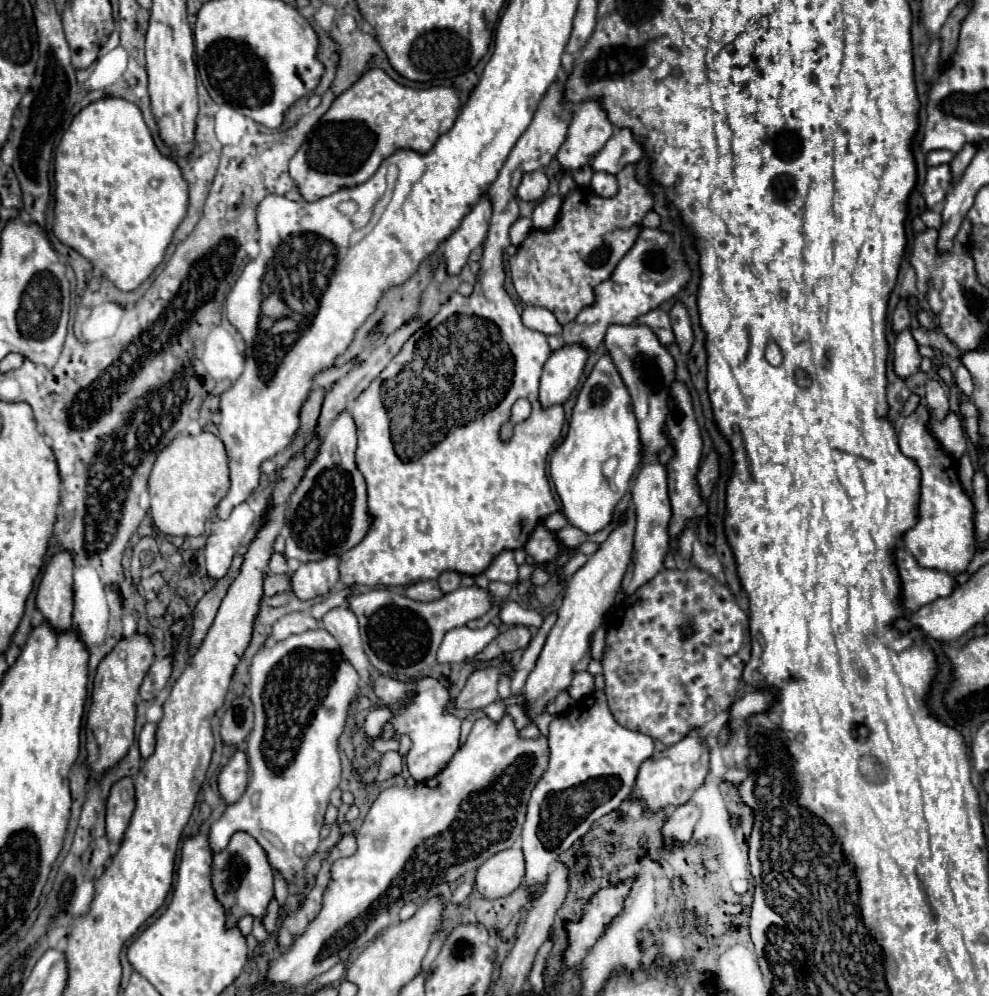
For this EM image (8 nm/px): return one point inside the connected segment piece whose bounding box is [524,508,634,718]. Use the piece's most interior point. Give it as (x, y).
(592, 590)

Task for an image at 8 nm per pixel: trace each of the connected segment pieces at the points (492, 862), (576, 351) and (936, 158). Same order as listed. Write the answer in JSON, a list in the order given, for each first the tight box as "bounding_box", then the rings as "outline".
[{"bounding_box":[476,846,524,898],"outline":[[[520,846],[490,856],[476,872],[476,888],[484,898],[502,898],[514,892],[524,878],[524,854]]]},{"bounding_box":[540,342,588,406],"outline":[[[580,342],[566,344],[550,354],[540,378],[540,402],[544,406],[562,404],[568,400],[582,376],[586,358],[588,348]]]},{"bounding_box":[926,150,952,166],"outline":[[[934,150],[926,154],[926,166],[938,166],[938,164],[946,164],[952,160],[952,152],[944,152],[944,150]]]}]

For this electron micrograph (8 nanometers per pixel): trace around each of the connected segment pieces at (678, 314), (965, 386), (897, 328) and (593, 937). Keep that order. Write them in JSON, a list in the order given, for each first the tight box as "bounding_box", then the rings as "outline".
[{"bounding_box":[670,300,694,352],"outline":[[[676,300],[672,310],[670,310],[670,322],[672,322],[672,330],[676,334],[676,342],[680,346],[686,346],[686,352],[688,352],[694,336],[692,336],[692,326],[690,326],[688,310],[686,310],[686,306],[680,300]]]},{"bounding_box":[954,364,972,396],"outline":[[[960,364],[954,376],[956,376],[956,386],[958,386],[958,390],[964,392],[966,396],[970,396],[970,394],[972,394],[972,376],[970,376],[970,372],[966,370],[966,366]]]},{"bounding_box":[892,302,910,334],"outline":[[[900,302],[900,306],[896,306],[894,314],[892,314],[892,332],[894,334],[900,334],[902,330],[906,330],[910,326],[910,310],[906,306],[906,302]]]},{"bounding_box":[562,880,632,968],"outline":[[[626,880],[618,886],[602,888],[586,906],[582,920],[568,924],[568,948],[562,956],[566,968],[576,968],[586,952],[604,934],[604,926],[620,914],[624,898],[630,892],[630,884],[632,880]]]}]

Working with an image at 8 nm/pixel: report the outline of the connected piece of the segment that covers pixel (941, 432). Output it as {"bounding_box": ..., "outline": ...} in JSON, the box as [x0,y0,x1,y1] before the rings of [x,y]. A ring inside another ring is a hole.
{"bounding_box":[930,412,968,460],"outline":[[[950,412],[942,424],[934,418],[930,418],[930,422],[934,426],[936,440],[940,440],[940,446],[944,448],[944,452],[960,460],[962,454],[968,450],[968,442],[966,442],[966,434],[964,434],[960,416],[956,412]]]}

